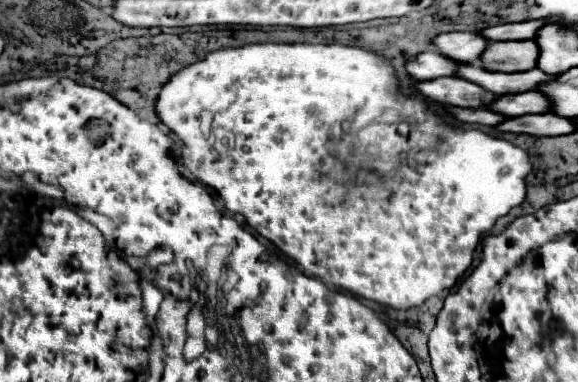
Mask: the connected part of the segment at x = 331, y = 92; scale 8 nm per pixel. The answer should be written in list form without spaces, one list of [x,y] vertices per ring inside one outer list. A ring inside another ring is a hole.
[[[251,44],[243,48],[211,52],[205,60],[179,70],[179,74],[175,74],[169,84],[163,86],[157,98],[157,116],[183,140],[185,166],[197,178],[197,182],[213,186],[229,212],[241,214],[249,226],[271,240],[283,254],[301,264],[307,276],[319,278],[327,286],[343,288],[351,294],[387,304],[391,308],[409,308],[423,304],[435,292],[451,288],[471,266],[479,236],[485,236],[497,218],[523,202],[525,176],[531,172],[531,164],[525,150],[505,140],[491,138],[479,130],[464,130],[461,126],[447,124],[420,94],[403,96],[399,94],[398,80],[391,64],[373,52],[341,44]]]

